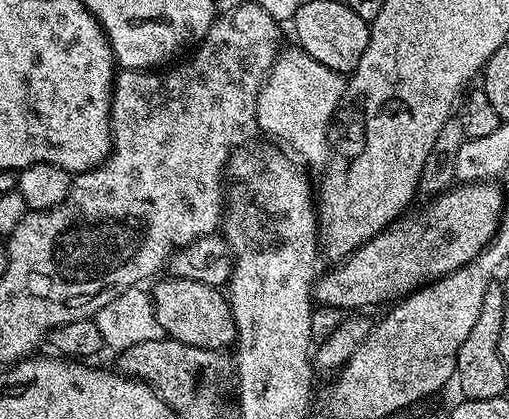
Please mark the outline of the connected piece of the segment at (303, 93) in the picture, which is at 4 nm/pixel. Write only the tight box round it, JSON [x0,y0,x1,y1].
[257,53,347,169]

